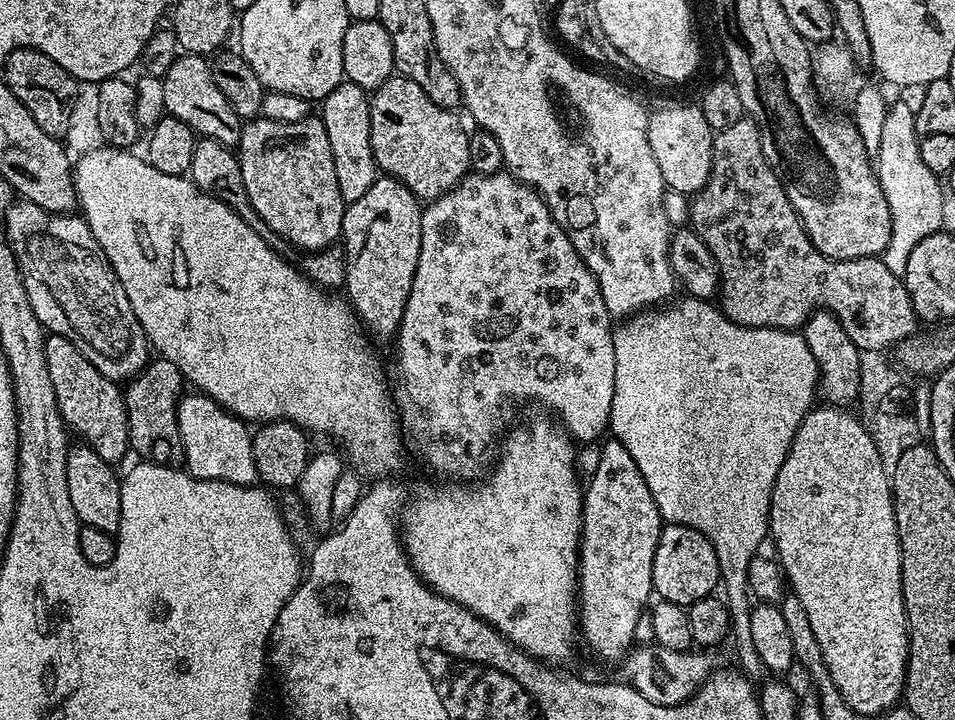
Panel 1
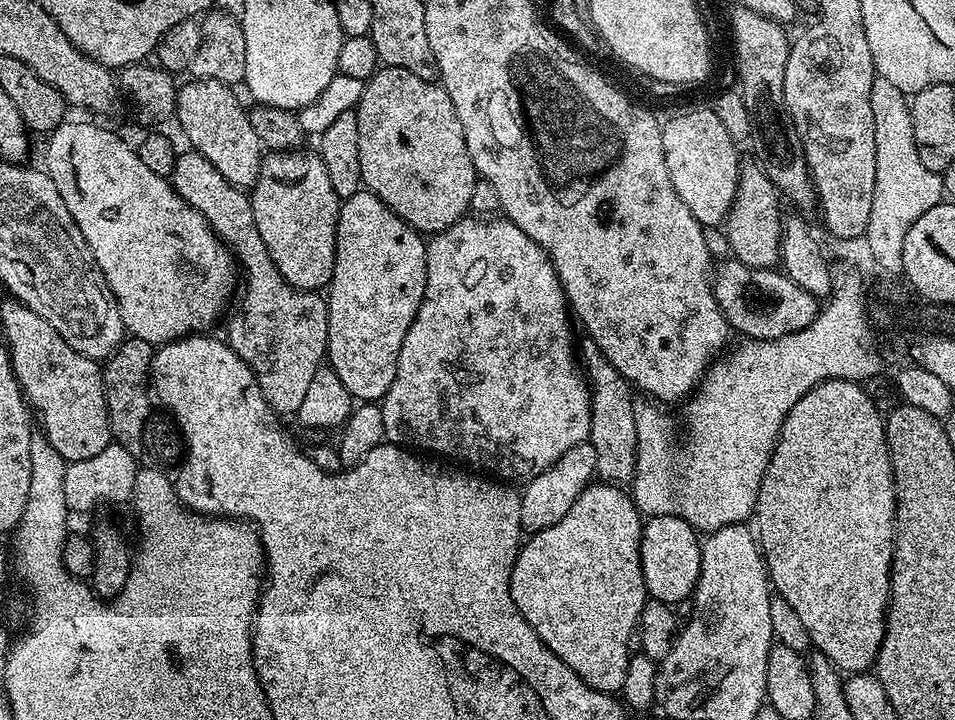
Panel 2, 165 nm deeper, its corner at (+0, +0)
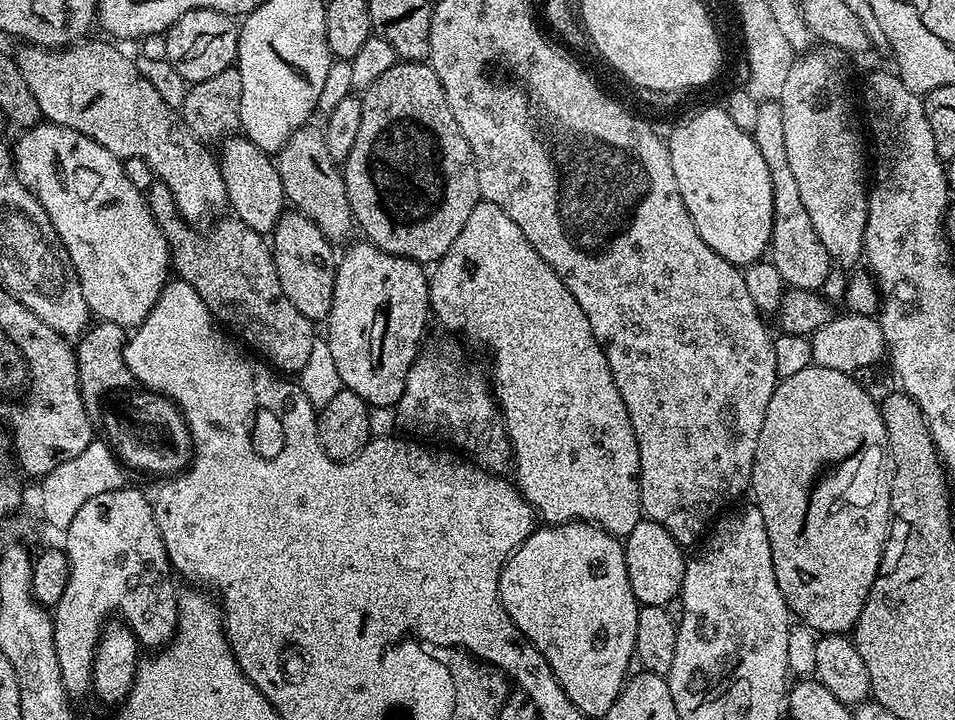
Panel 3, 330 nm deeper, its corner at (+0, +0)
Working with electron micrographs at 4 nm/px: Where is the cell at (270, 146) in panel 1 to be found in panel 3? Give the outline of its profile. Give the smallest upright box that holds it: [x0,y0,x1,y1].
[270,210,338,322]

